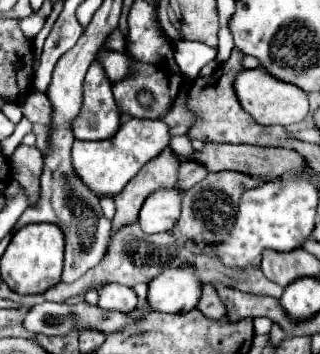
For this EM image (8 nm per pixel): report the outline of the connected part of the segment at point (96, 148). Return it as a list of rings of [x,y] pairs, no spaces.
[[[128,120],[120,126],[120,130],[106,140],[76,140],[72,146],[72,164],[76,174],[86,180],[86,186],[94,190],[98,196],[114,196],[122,192],[122,188],[138,174],[138,170],[158,156],[170,142],[170,126],[162,120]]]

